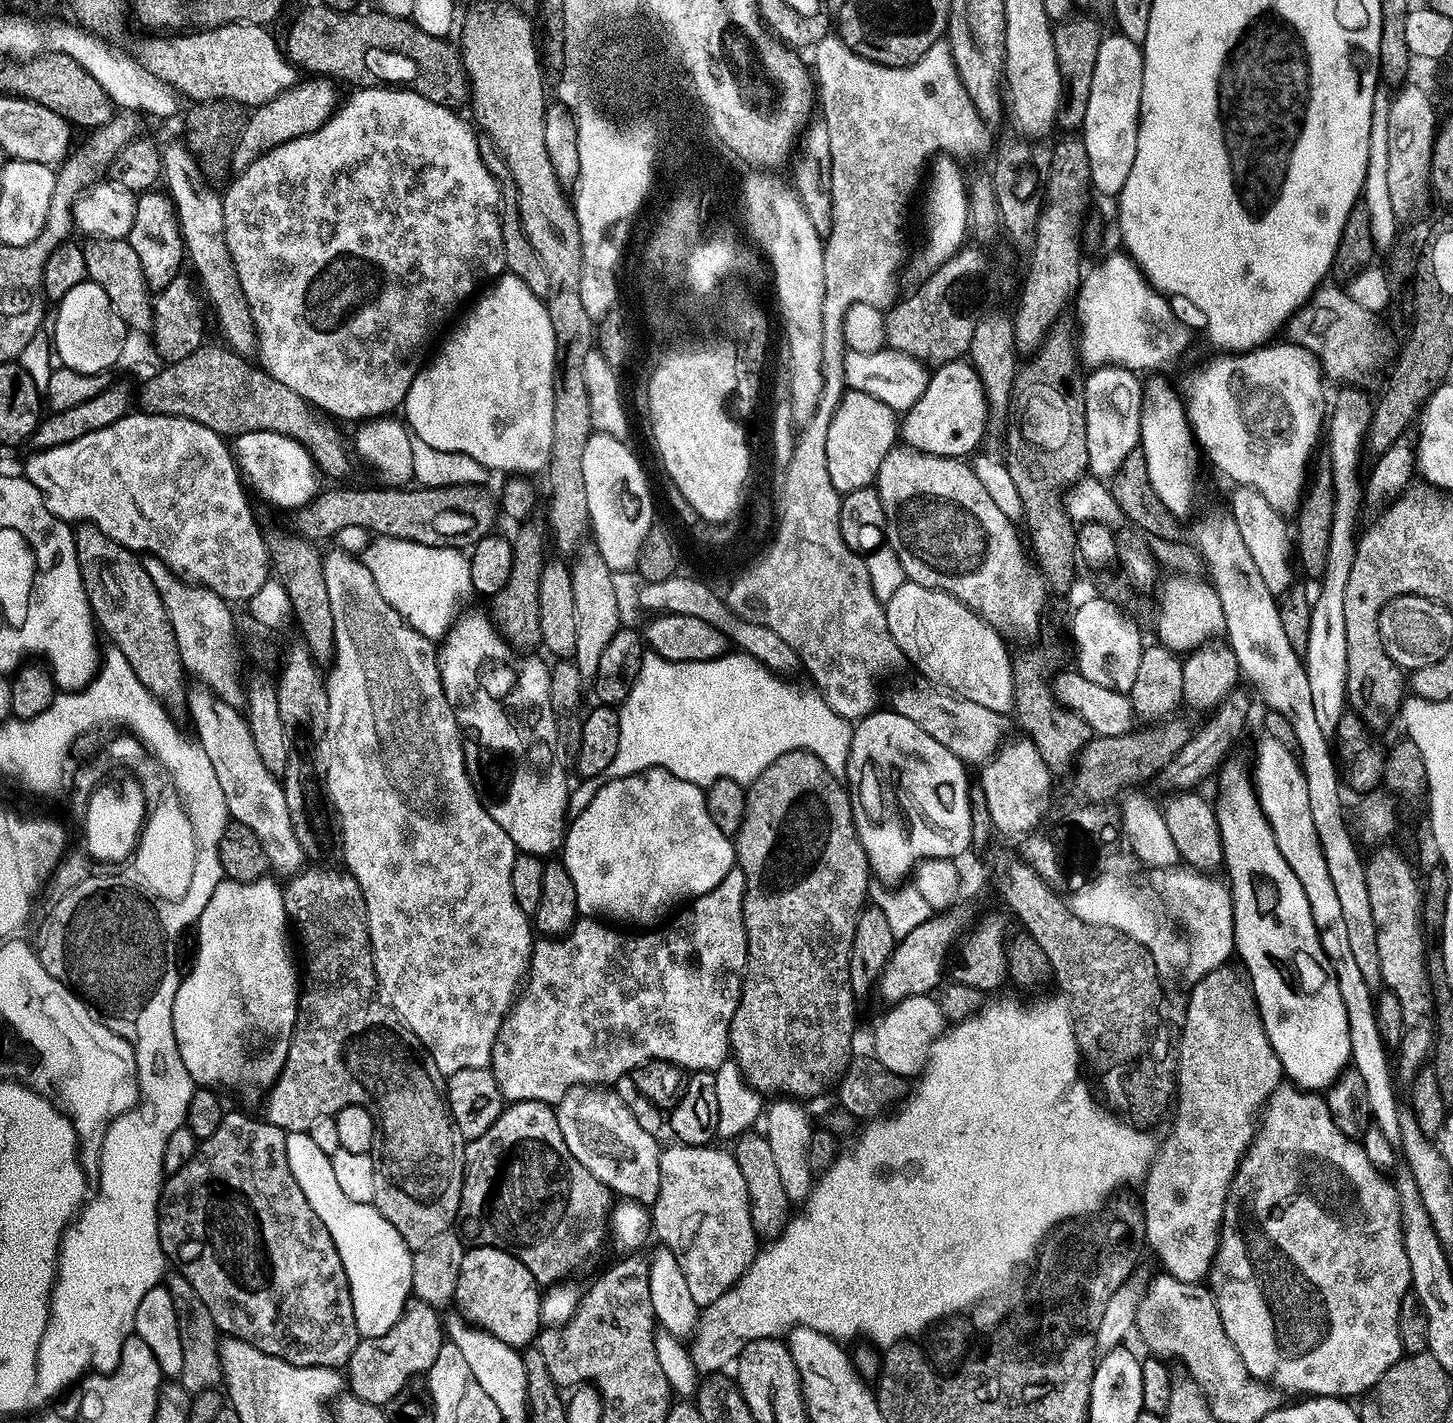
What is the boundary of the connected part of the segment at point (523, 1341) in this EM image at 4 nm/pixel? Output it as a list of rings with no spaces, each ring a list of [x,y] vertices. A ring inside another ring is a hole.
[[[472,1246],[465,1251],[458,1270],[454,1304],[469,1325],[484,1329],[514,1349],[523,1349],[541,1331],[541,1299],[541,1285],[518,1258],[500,1248]]]

